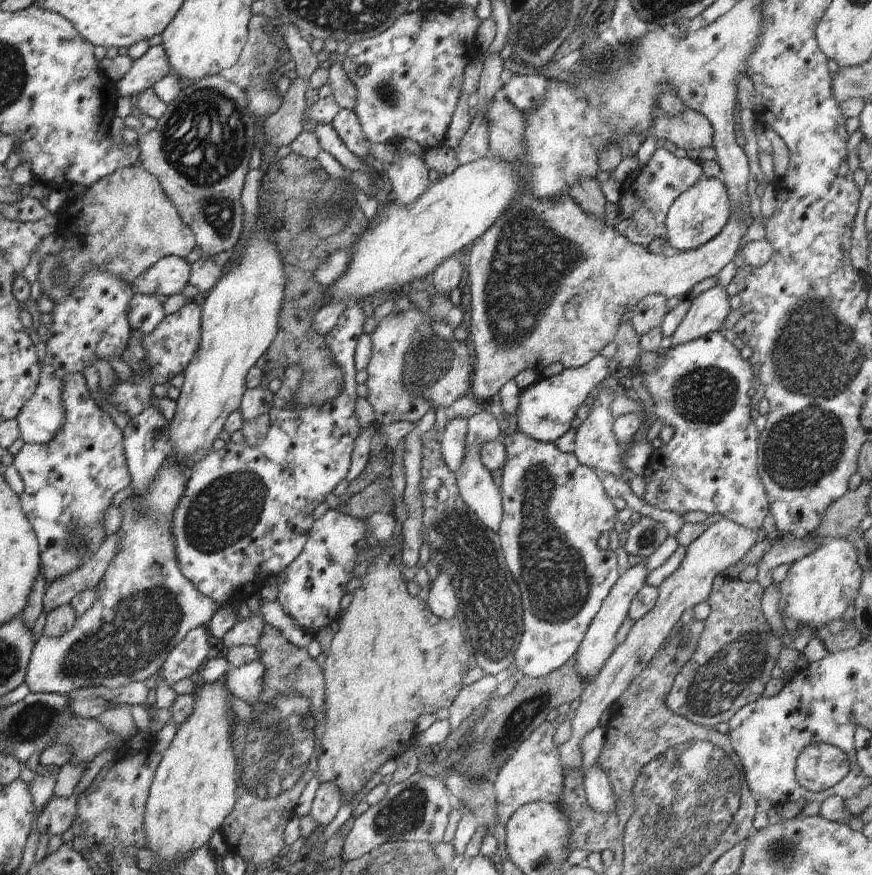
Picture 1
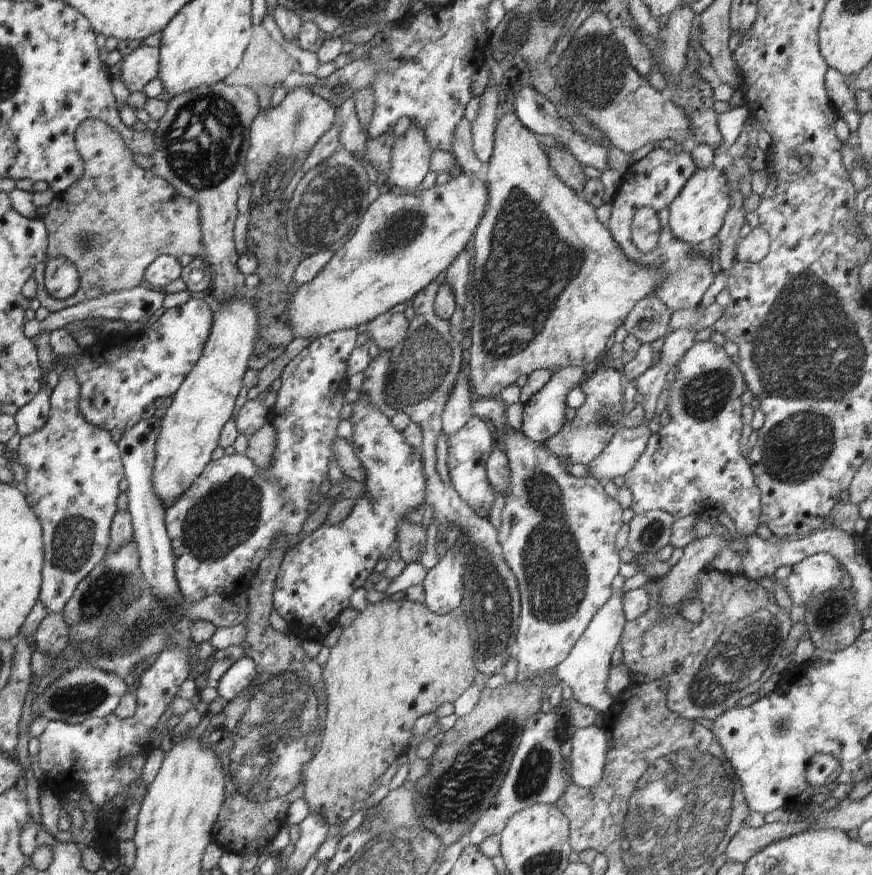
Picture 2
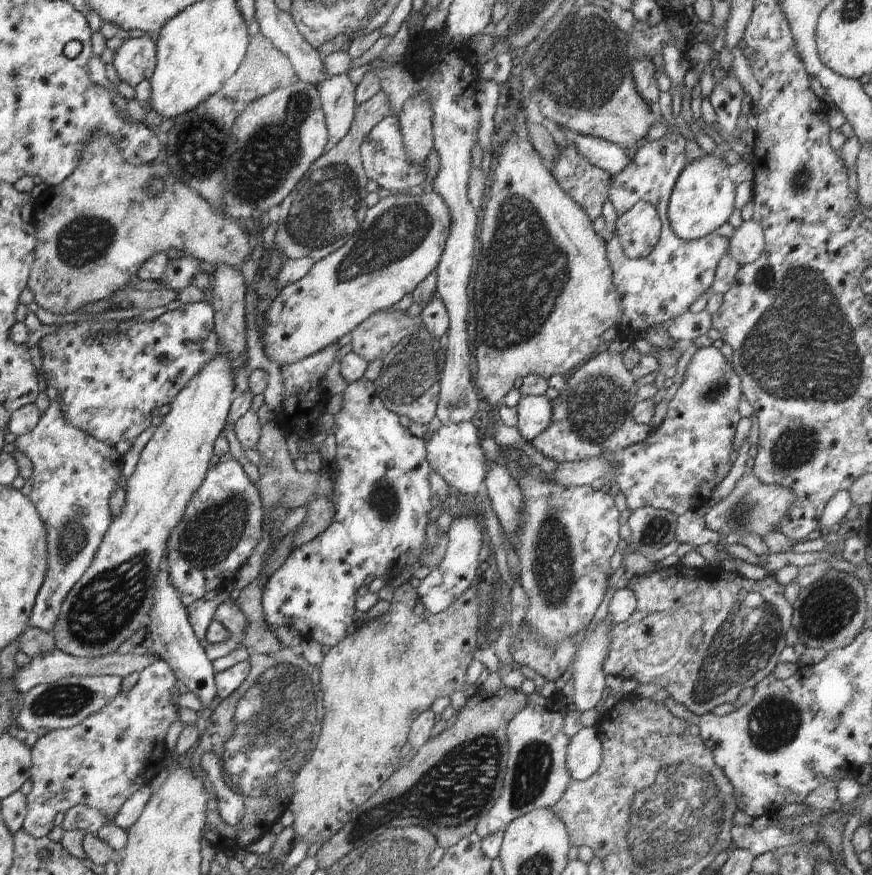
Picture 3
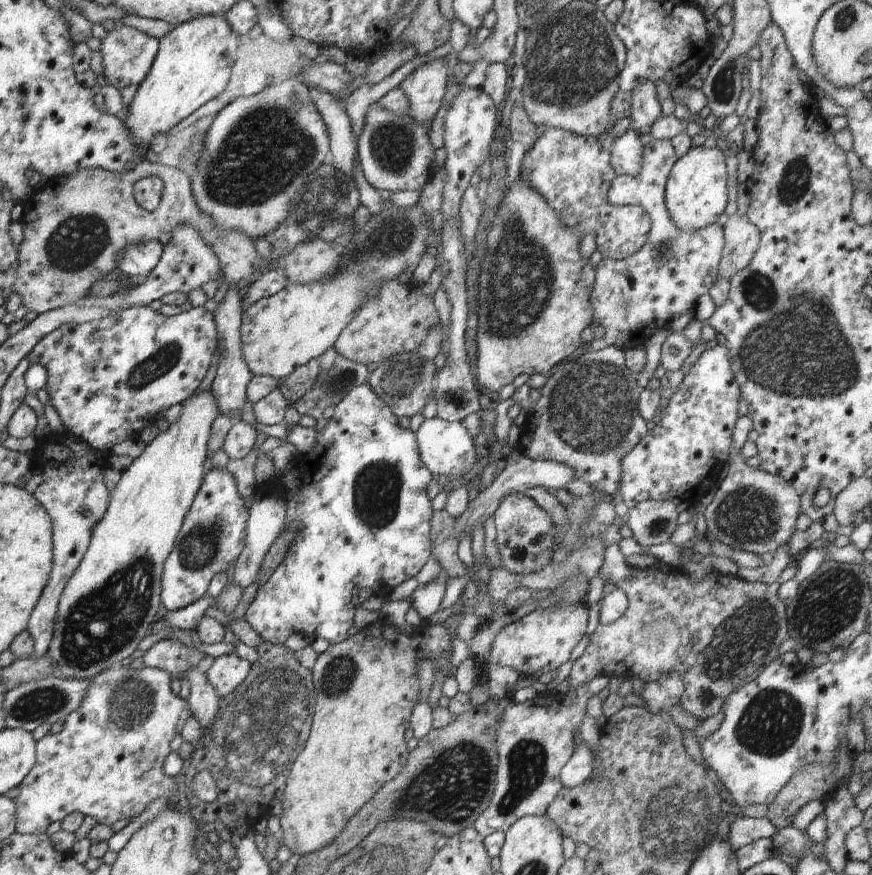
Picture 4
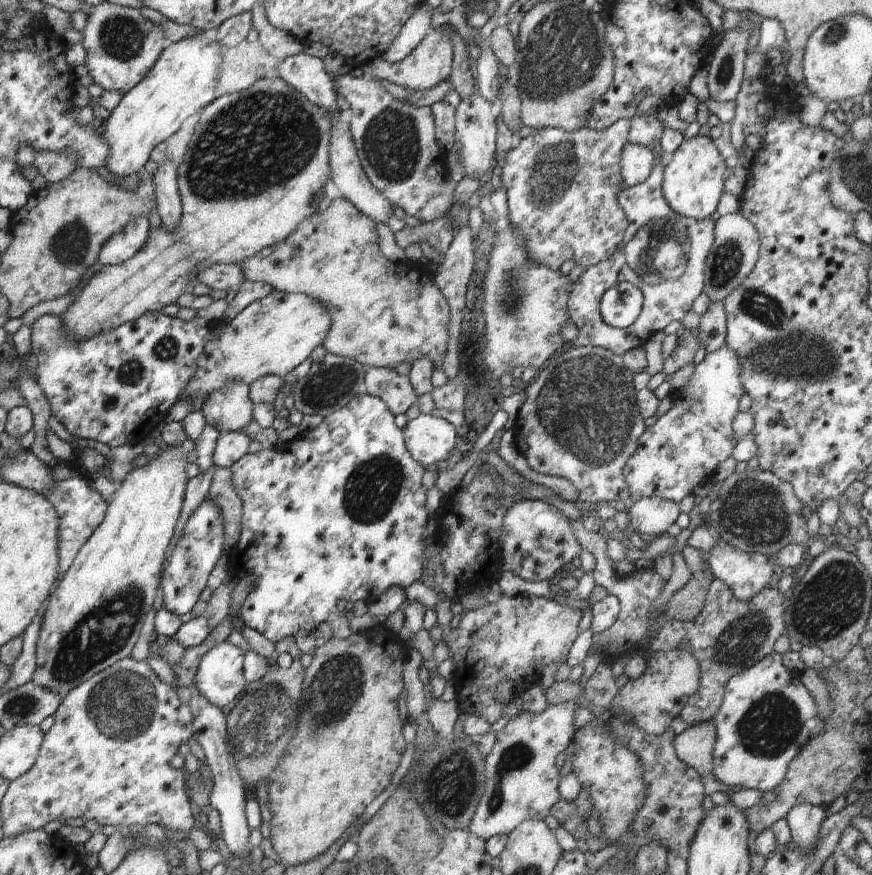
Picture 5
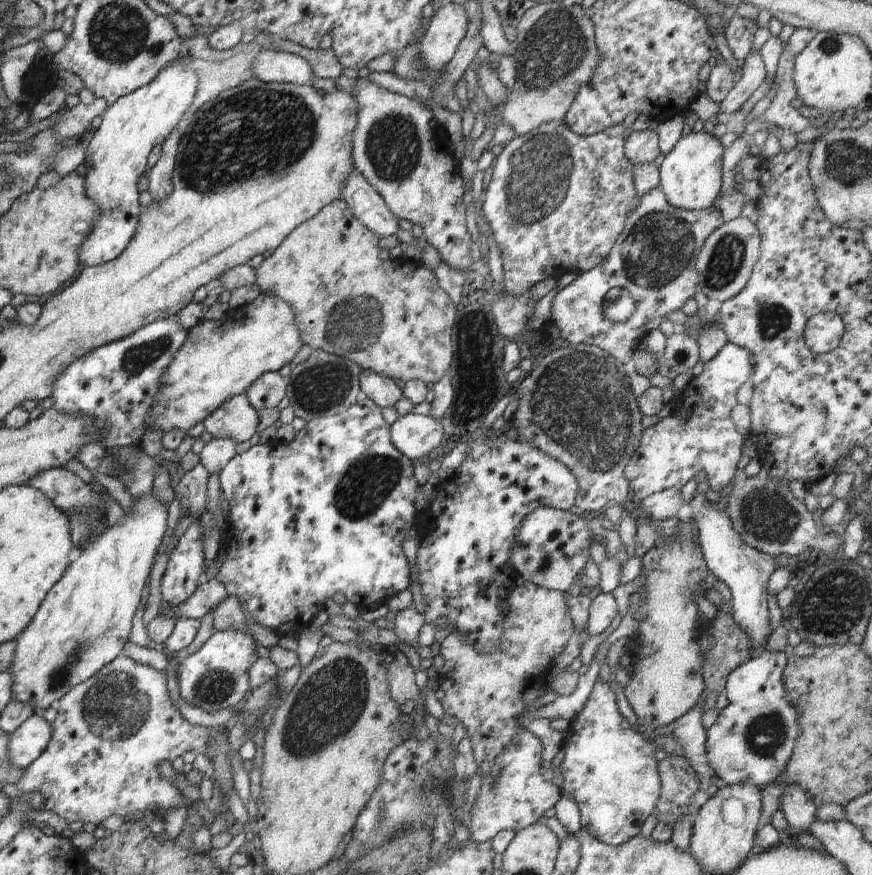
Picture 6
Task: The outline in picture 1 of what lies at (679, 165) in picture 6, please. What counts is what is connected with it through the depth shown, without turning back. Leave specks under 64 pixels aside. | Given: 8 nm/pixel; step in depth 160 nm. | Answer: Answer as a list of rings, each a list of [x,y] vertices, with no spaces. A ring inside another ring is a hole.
[[[703,177],[680,194],[670,206],[665,221],[666,241],[671,251],[688,252],[713,240],[724,229],[730,219],[730,196],[716,178]]]

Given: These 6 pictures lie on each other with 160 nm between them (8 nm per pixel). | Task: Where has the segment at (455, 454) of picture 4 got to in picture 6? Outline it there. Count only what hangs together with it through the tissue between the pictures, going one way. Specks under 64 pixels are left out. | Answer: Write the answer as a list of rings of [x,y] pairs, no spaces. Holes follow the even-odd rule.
[[[405,414],[390,425],[392,444],[414,462],[426,462],[429,452],[440,446],[443,424],[428,415]]]

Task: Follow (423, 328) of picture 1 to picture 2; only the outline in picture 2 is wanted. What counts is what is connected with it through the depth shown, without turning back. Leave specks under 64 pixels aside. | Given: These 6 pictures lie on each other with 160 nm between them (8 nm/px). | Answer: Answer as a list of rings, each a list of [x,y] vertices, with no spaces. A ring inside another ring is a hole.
[[[380,351],[379,358],[371,360],[371,364],[364,370],[366,378],[362,384],[361,392],[366,393],[366,398],[382,412],[382,414],[392,416],[394,412],[386,402],[386,375],[389,374],[390,360],[388,351]]]

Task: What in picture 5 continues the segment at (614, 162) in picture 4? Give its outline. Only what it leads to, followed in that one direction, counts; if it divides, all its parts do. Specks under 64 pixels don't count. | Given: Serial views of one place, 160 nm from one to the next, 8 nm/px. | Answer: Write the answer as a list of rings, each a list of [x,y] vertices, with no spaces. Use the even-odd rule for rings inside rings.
[[[626,143],[621,154],[621,173],[625,186],[642,184],[652,172],[656,154],[648,147]]]

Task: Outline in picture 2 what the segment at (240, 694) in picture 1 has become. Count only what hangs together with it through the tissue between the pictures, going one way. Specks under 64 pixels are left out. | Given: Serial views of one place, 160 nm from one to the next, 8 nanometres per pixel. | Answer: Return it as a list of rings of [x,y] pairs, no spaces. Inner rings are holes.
[[[243,657],[238,662],[234,662],[226,674],[220,678],[217,692],[220,697],[230,702],[244,692],[248,686],[252,686],[256,674],[256,662],[249,657]]]

